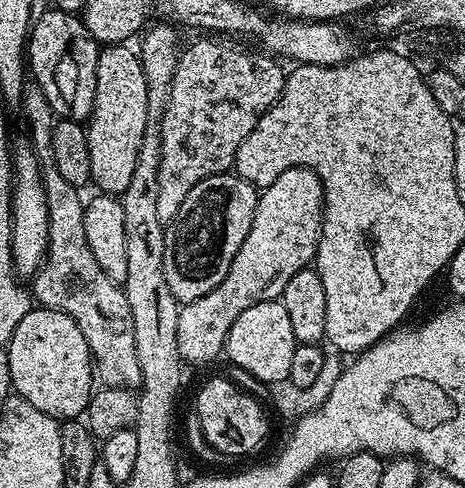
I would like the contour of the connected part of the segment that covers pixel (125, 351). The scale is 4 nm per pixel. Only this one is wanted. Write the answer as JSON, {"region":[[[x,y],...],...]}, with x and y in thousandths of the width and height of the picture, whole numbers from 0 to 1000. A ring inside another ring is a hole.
{"region":[[[116,342],[95,348],[92,377],[101,400],[101,432],[105,434],[105,504],[88,549],[67,570],[67,609],[82,627],[116,633],[144,643],[178,678],[178,695],[187,695],[191,725],[200,732],[204,773],[219,791],[237,789],[258,797],[284,799],[301,791],[303,762],[299,760],[299,727],[290,727],[290,662],[282,662],[282,629],[273,621],[267,590],[254,578],[230,572],[204,539],[204,523],[187,506],[187,482],[178,473],[178,432],[183,412],[170,387],[144,375]]]}

